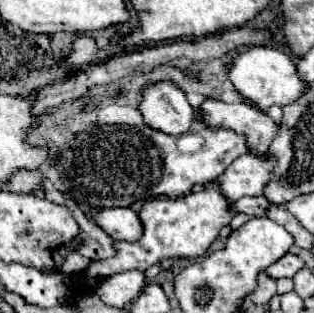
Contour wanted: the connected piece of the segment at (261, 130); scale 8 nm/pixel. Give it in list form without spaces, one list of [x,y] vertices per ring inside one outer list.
[[[207,99],[197,114],[209,128],[233,128],[243,132],[247,138],[247,147],[253,149],[248,152],[266,154],[278,132],[278,127],[268,114],[244,102],[230,104]]]

